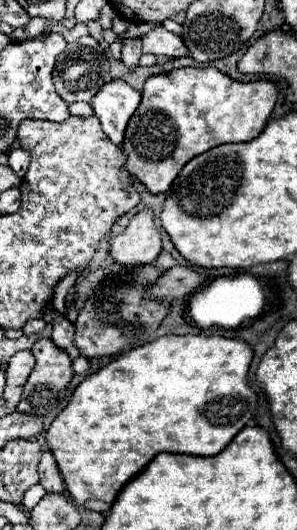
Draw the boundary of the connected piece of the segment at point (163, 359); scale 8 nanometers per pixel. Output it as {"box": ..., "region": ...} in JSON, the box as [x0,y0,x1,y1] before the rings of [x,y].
{"box":[46,335,258,513],"region":[[[164,335],[118,355],[108,367],[86,377],[46,431],[48,447],[56,457],[72,501],[86,509],[106,513],[122,487],[142,473],[158,453],[186,453],[196,457],[220,453],[230,439],[254,419],[258,395],[248,385],[252,357],[254,349],[242,339],[218,335]]]}

